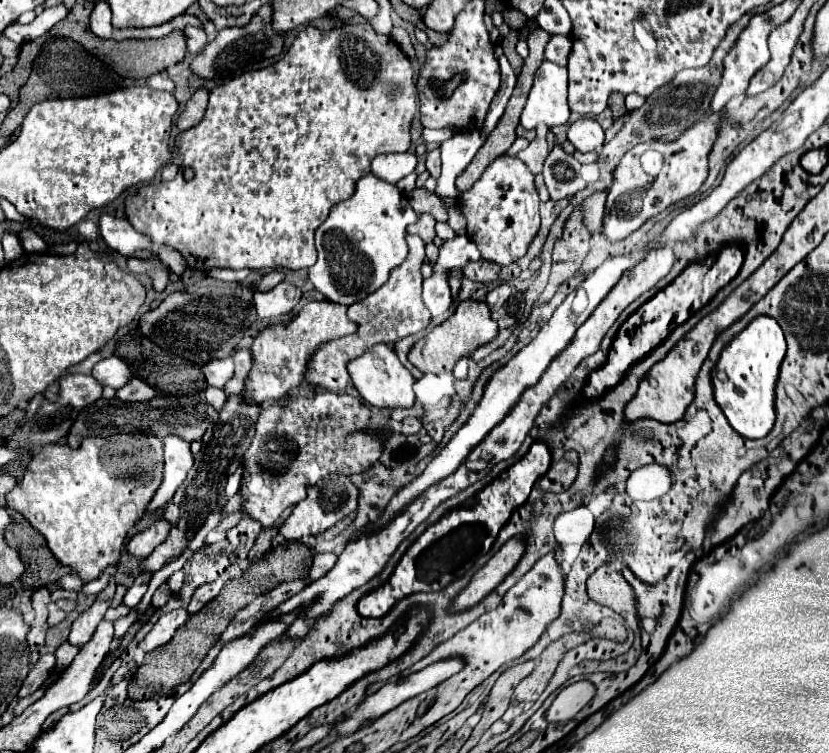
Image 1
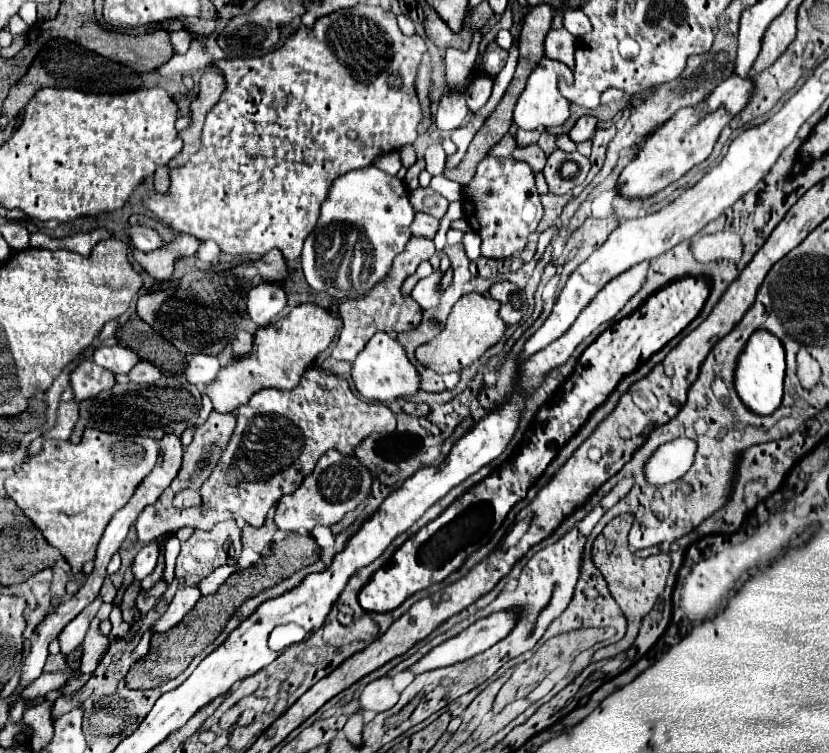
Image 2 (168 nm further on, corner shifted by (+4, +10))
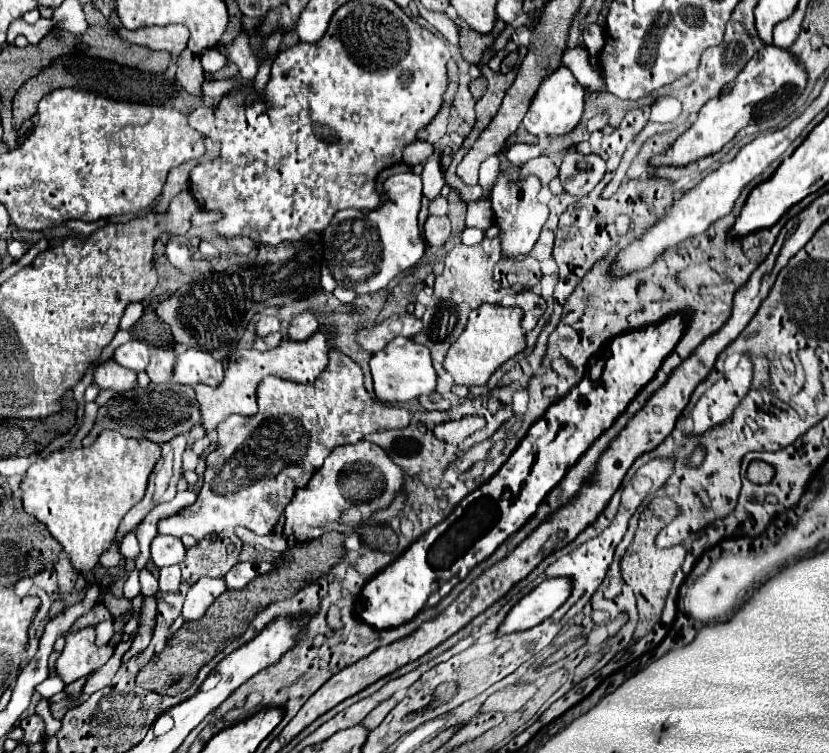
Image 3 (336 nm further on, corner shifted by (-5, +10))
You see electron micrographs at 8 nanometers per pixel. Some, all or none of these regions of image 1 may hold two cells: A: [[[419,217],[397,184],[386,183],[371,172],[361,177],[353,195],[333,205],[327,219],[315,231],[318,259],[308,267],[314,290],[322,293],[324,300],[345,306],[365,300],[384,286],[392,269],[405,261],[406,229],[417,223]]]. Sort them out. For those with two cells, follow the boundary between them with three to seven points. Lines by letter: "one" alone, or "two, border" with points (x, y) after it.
A: one

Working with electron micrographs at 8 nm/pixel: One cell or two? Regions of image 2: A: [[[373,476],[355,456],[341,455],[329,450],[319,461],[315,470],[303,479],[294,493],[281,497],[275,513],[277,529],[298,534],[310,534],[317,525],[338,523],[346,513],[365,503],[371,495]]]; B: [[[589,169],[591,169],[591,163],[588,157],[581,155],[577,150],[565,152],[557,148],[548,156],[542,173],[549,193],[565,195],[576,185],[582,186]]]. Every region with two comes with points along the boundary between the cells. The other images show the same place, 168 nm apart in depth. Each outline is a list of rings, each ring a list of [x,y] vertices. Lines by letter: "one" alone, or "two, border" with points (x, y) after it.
A: one
B: one

